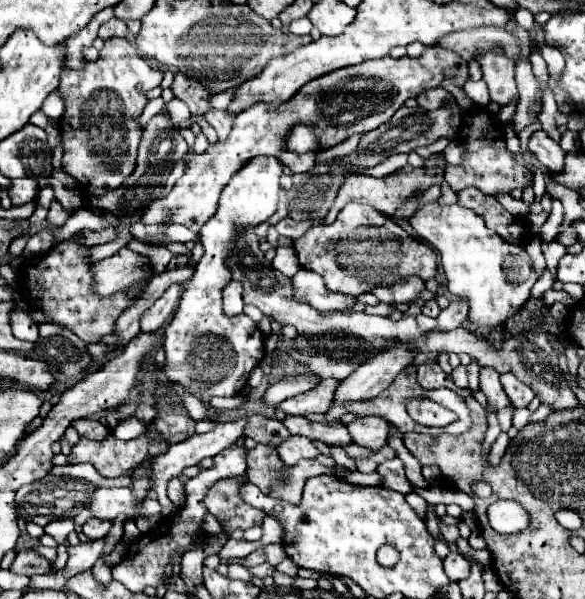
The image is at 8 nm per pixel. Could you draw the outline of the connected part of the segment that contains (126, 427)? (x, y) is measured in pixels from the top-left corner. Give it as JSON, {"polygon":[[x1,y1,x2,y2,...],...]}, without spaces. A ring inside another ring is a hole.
{"polygon":[[127,417,127,419,123,419,123,421,113,429,113,433,115,433,115,435,121,435,123,439,131,439,129,435,141,435,143,431,145,431,145,425,139,423,137,417]]}

